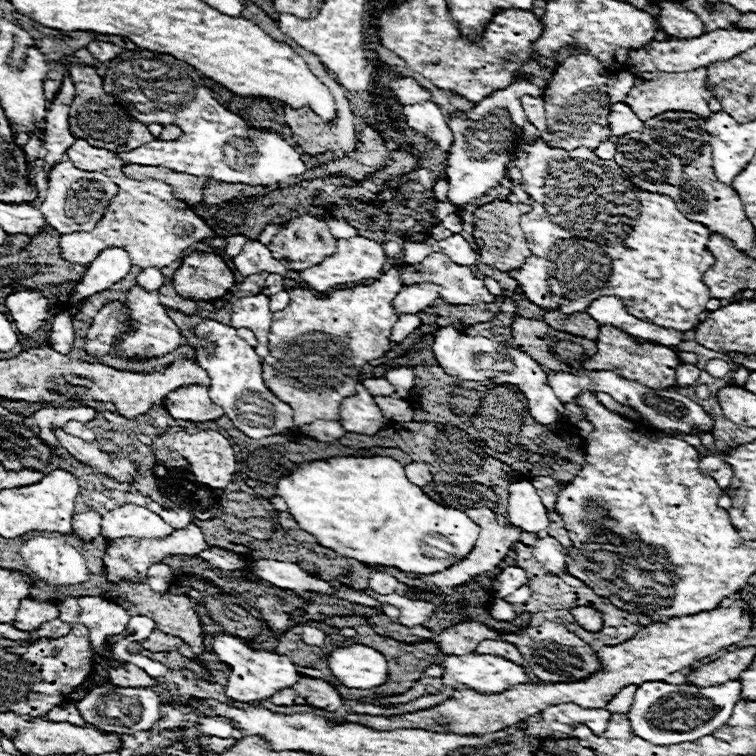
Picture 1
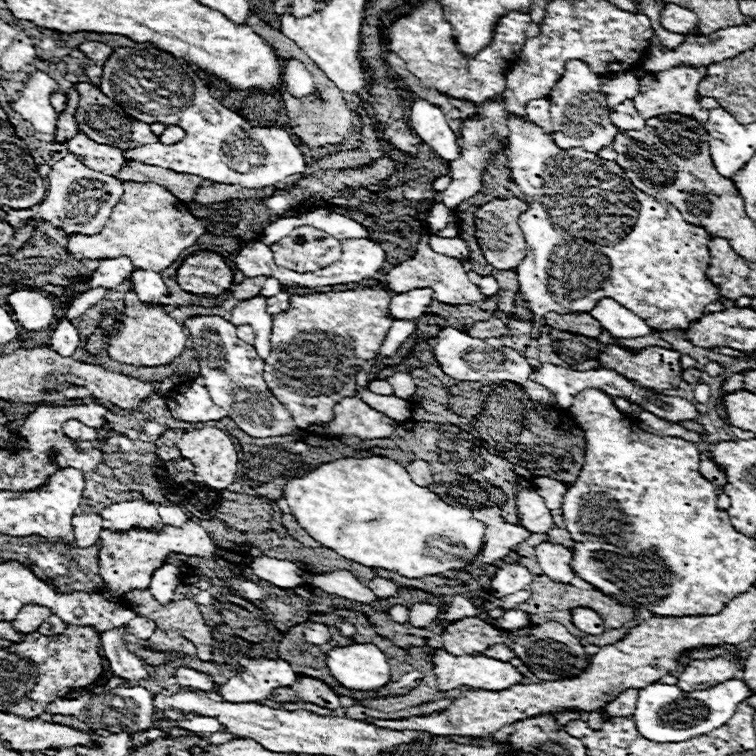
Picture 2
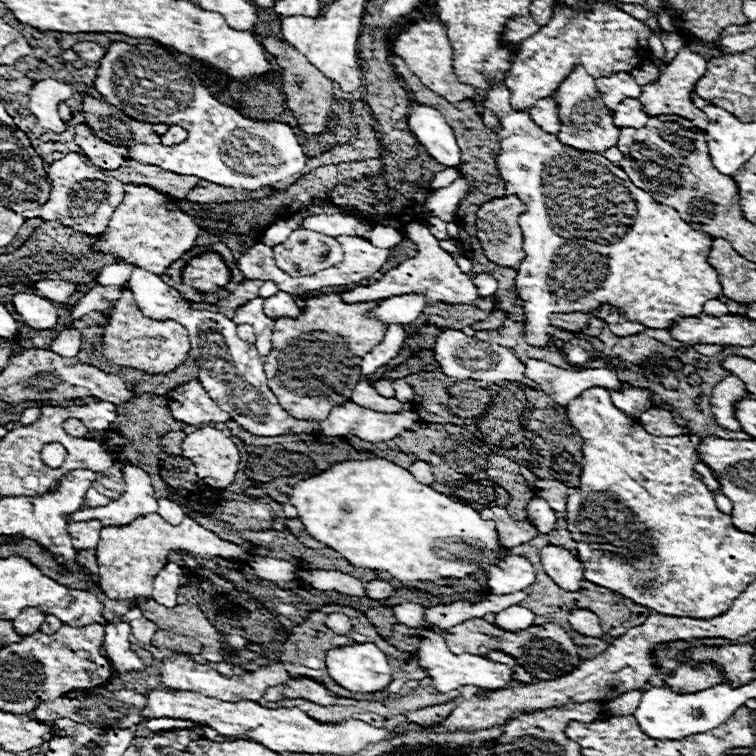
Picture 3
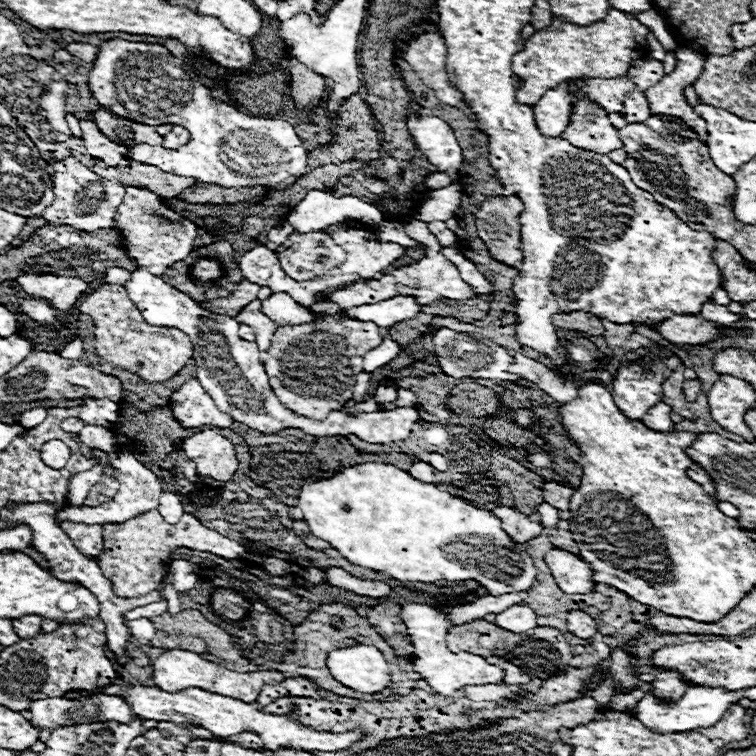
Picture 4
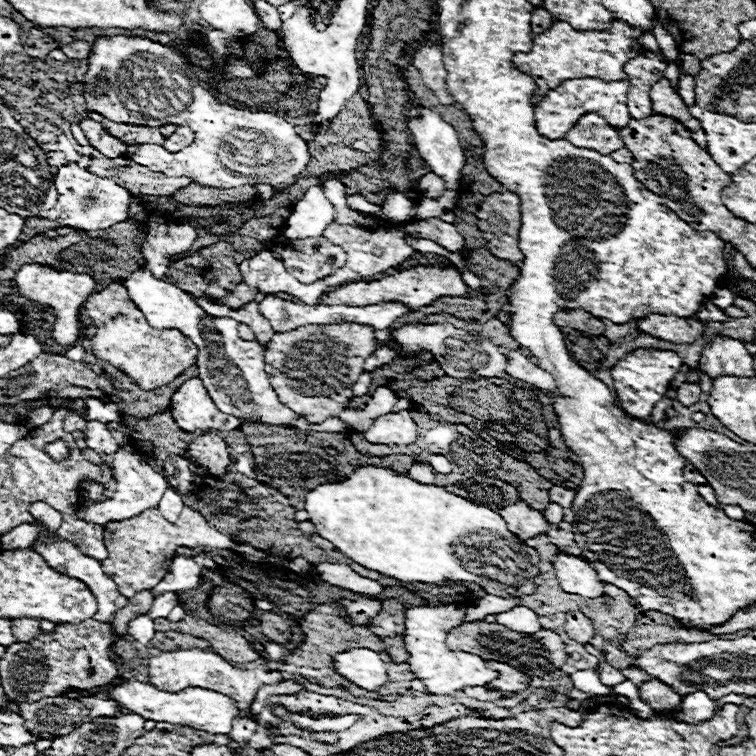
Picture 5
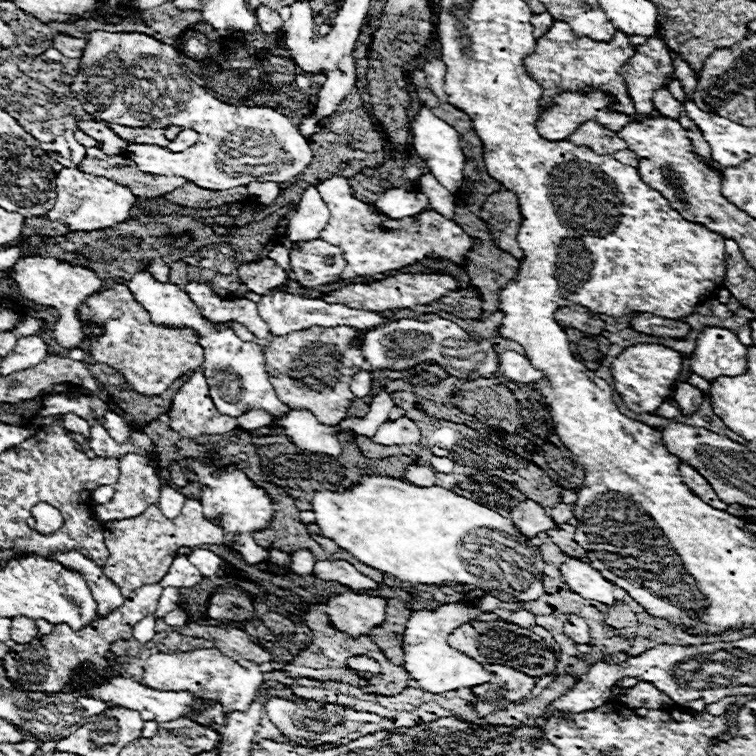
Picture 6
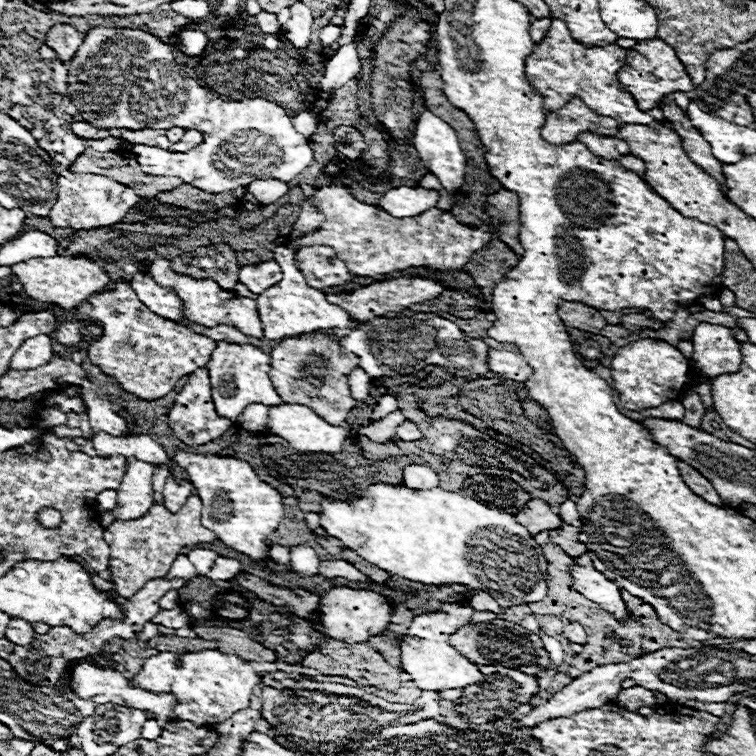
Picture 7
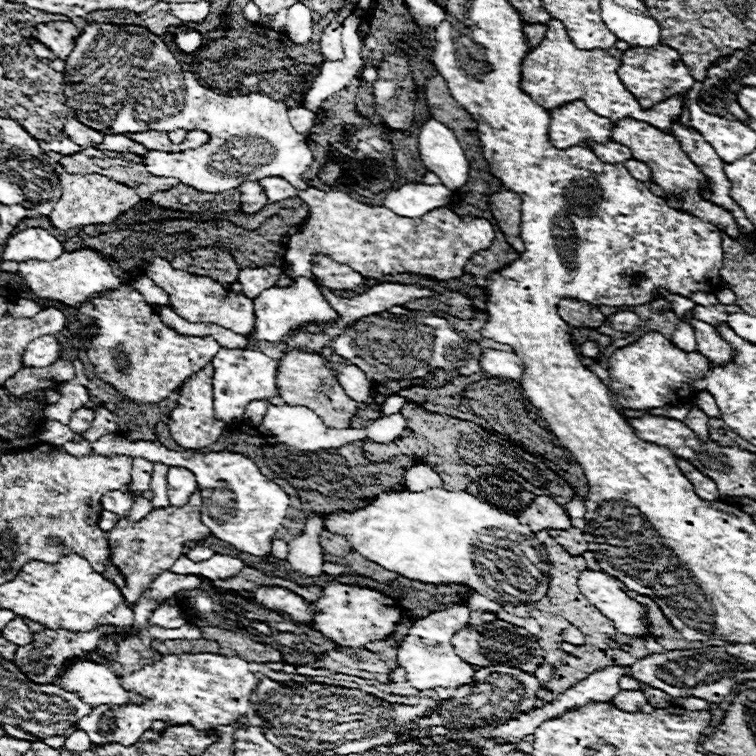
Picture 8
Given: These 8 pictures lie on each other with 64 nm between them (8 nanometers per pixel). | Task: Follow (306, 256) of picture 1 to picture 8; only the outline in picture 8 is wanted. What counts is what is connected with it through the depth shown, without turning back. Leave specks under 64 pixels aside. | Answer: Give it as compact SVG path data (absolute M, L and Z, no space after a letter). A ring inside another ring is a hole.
M318 256L316 262L318 266L314 266L314 282L318 286L326 286L332 290L356 290L360 284L364 284L362 274L358 274L350 266L334 264L334 260L330 260L328 256Z

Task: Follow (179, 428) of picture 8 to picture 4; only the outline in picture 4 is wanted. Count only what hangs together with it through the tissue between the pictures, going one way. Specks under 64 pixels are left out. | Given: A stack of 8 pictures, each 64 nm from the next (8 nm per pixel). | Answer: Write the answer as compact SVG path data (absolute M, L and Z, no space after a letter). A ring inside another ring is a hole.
M196 378L182 384L174 392L174 396L170 396L170 408L174 418L182 424L182 428L200 428L200 426L230 428L236 422L232 416L216 408L216 404Z

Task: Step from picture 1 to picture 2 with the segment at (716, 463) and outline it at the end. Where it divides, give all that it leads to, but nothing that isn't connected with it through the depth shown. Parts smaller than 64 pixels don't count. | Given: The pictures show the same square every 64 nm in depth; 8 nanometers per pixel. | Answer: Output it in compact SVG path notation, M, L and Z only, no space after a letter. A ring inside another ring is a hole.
M702 460L698 472L702 472L702 476L706 476L706 480L710 480L714 486L722 488L726 484L726 478L724 478L724 472L712 462L712 460Z

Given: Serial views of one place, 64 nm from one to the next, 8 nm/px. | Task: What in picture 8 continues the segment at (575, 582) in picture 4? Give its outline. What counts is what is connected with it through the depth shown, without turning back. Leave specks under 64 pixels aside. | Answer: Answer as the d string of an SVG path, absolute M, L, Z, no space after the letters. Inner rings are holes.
M584 570L578 580L580 592L606 616L614 622L618 632L628 634L628 636L638 636L638 638L648 638L650 634L650 624L646 620L646 606L628 598L622 588L616 586L616 580L604 572L594 572L594 570Z

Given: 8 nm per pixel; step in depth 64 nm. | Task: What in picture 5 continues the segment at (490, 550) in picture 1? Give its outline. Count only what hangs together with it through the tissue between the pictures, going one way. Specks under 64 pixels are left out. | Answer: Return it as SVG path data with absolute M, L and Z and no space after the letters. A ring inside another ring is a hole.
M518 502L514 506L502 508L500 516L506 520L510 532L514 532L522 540L534 538L538 534L546 534L550 528L550 524L542 516L542 512L530 508L526 502Z

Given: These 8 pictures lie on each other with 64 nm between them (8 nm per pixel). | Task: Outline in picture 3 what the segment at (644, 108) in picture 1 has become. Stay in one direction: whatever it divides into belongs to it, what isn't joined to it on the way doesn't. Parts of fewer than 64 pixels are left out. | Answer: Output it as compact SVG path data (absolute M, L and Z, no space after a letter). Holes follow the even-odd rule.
M680 48L680 52L676 54L676 58L672 60L672 64L662 70L660 82L654 82L646 88L642 88L640 100L646 108L646 112L650 116L660 116L660 114L676 114L682 116L686 120L692 120L694 126L698 126L700 130L706 130L706 114L700 112L700 108L696 108L690 100L690 92L694 90L694 84L702 78L702 72L706 72L706 60L702 56L698 56L696 52L692 52L690 48Z

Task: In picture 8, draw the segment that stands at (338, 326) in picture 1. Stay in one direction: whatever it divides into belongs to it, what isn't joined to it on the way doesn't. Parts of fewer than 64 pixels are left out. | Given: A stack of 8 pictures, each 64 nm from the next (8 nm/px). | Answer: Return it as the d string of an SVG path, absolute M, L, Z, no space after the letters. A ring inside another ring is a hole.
M292 352L282 358L278 366L278 390L286 404L302 404L316 412L322 422L328 428L350 428L350 418L358 410L358 402L354 402L342 386L336 382L336 376L332 376L326 368L326 362L320 354L308 354L308 352Z

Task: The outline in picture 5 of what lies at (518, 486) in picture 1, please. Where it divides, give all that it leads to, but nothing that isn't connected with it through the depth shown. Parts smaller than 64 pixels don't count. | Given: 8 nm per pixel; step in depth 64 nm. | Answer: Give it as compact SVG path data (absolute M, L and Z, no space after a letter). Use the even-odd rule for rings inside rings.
M550 504L546 510L544 510L544 516L546 520L550 520L550 524L558 524L564 520L564 508L560 504Z

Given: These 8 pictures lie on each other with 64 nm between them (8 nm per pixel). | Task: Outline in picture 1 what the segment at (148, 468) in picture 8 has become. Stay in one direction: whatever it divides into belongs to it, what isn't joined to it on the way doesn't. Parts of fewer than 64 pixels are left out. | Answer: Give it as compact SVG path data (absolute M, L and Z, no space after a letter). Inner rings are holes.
M136 504L116 506L102 514L102 536L168 536L172 528L152 510Z

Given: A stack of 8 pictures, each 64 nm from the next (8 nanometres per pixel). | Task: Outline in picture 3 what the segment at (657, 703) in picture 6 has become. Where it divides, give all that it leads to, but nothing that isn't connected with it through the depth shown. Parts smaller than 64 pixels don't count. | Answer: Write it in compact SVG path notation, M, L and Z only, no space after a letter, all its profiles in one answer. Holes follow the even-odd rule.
M686 664L664 676L664 686L678 694L696 692L720 682L722 682L722 674L714 666L708 666L708 664L702 664L700 670L694 670L692 666Z

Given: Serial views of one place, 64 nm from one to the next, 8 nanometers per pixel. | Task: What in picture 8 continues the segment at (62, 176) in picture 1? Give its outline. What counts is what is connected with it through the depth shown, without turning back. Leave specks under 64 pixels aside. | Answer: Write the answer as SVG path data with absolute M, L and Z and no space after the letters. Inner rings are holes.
M60 174L60 184L62 184L62 198L58 200L58 204L54 206L52 214L48 216L50 222L54 224L54 228L60 230L70 230L70 228L80 228L88 226L88 224L110 224L113 223L120 214L134 208L140 198L138 194L120 184L114 182L106 176L100 174Z

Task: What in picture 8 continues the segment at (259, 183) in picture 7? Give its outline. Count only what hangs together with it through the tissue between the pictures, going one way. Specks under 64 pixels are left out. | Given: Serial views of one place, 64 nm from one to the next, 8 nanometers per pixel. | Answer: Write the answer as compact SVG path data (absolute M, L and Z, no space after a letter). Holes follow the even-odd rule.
M276 176L264 178L264 180L260 180L260 184L266 188L268 203L298 196L304 204L310 206L310 220L304 224L306 228L302 226L296 234L290 236L286 254L284 254L288 270L298 276L306 276L306 278L314 277L312 254L320 252L330 256L338 264L346 264L350 268L354 268L356 272L360 272L366 278L378 280L382 276L392 276L392 274L422 274L422 276L434 278L438 282L448 282L448 280L460 278L464 274L464 266L468 264L470 256L474 252L490 248L490 244L494 240L494 226L490 224L490 220L474 218L474 216L458 216L450 208L436 208L434 212L428 212L422 218L408 220L404 216L396 216L394 212L390 212L384 206L368 206L362 202L356 202L354 198L350 198L346 192L340 192L340 190L324 192L324 190L318 190L312 186L308 190L298 190L290 182L276 178Z

